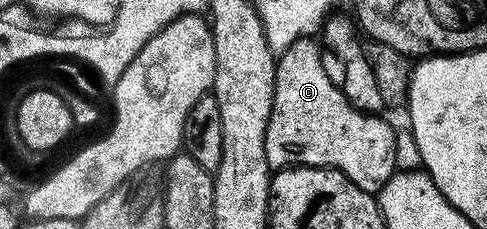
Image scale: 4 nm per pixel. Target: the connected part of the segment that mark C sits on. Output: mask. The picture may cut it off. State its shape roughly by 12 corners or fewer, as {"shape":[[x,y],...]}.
{"shape":[[322,48],[277,59],[270,168],[334,167],[380,192],[397,135],[327,77]]}

